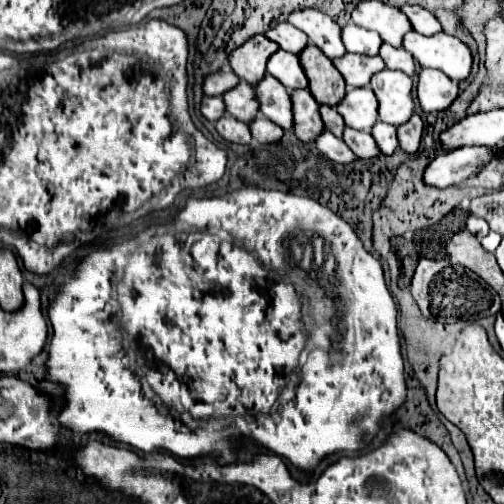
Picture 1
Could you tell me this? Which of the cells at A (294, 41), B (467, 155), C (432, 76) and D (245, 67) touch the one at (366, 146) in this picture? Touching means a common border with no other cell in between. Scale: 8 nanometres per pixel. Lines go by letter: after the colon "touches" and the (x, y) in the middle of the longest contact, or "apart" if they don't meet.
A: apart
B: apart
C: apart
D: apart

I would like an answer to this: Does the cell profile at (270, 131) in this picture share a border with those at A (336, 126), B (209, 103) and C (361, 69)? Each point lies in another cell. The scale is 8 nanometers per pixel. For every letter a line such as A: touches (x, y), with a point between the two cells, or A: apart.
A: apart
B: apart
C: apart

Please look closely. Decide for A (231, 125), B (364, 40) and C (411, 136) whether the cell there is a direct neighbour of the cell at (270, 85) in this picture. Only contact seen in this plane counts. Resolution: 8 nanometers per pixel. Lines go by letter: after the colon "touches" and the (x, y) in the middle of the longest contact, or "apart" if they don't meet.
A: apart
B: apart
C: apart

